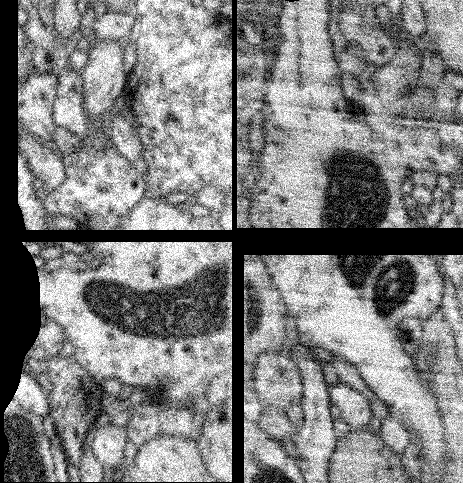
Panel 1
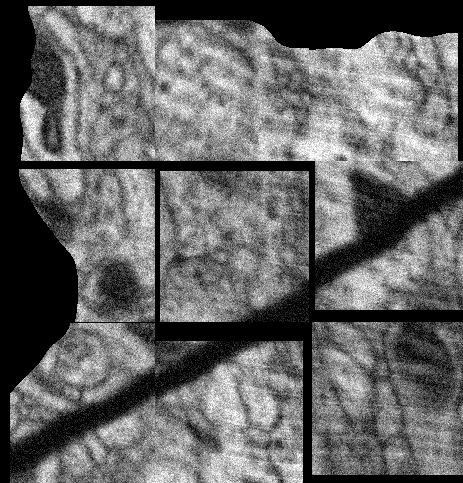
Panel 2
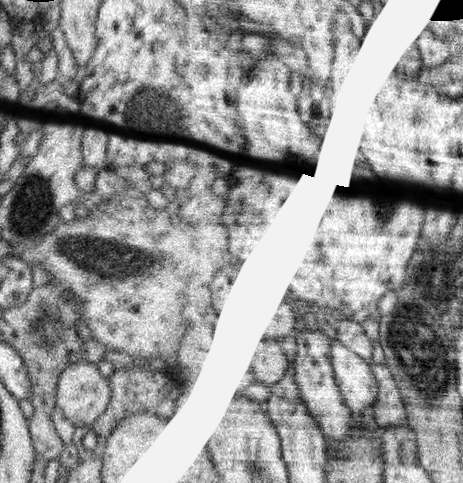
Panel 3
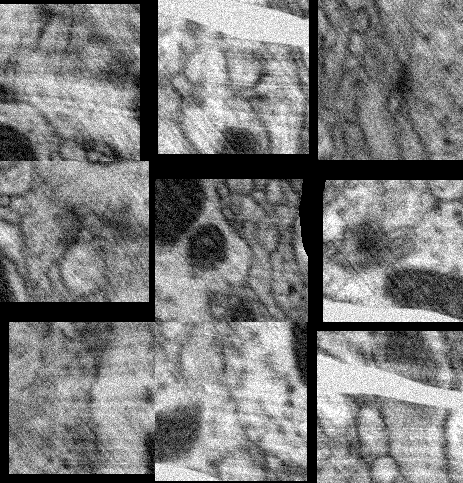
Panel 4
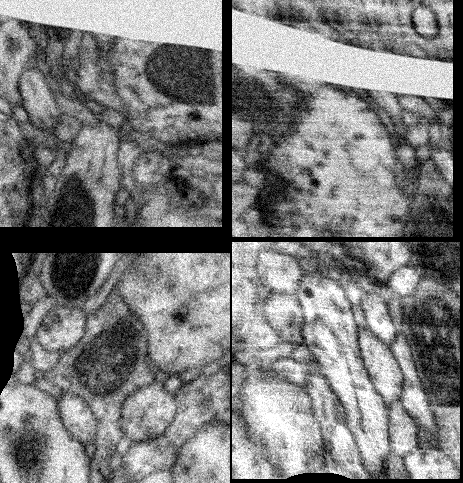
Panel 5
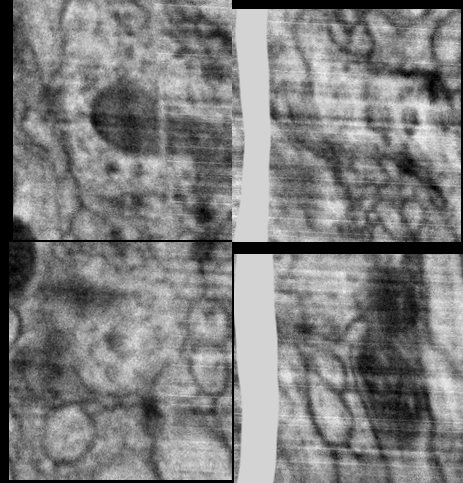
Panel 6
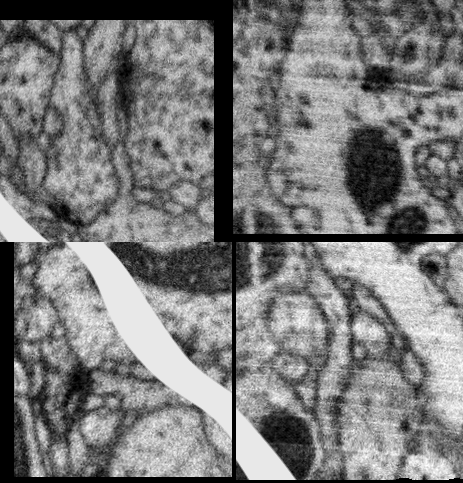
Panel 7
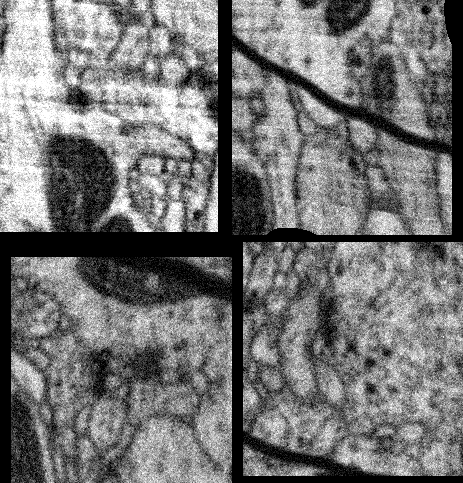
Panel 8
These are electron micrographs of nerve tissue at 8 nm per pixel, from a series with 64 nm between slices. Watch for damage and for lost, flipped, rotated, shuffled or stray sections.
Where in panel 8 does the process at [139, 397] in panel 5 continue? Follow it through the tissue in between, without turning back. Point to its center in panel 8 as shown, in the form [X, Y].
[106, 419]

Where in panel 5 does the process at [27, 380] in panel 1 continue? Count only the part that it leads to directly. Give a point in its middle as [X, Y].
[75, 413]

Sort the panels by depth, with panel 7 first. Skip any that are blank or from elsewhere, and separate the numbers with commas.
7, 1, 8, 4, 2, 3, 6, 5

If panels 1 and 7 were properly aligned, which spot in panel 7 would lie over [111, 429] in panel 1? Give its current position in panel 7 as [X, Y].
[106, 410]

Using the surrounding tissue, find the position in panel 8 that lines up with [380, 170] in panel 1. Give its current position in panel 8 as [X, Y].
[106, 157]

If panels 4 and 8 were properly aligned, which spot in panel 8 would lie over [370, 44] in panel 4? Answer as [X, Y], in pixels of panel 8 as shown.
[296, 284]

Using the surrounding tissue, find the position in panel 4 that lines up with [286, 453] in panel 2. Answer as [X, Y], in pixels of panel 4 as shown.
[269, 105]

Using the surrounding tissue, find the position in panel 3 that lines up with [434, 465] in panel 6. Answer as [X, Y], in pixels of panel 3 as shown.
[462, 439]

